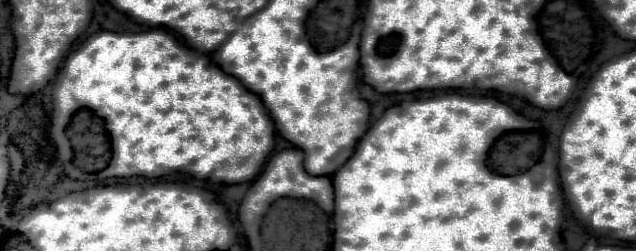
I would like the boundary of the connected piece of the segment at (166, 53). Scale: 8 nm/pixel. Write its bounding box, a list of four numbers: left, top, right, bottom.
[54,27,276,183]

